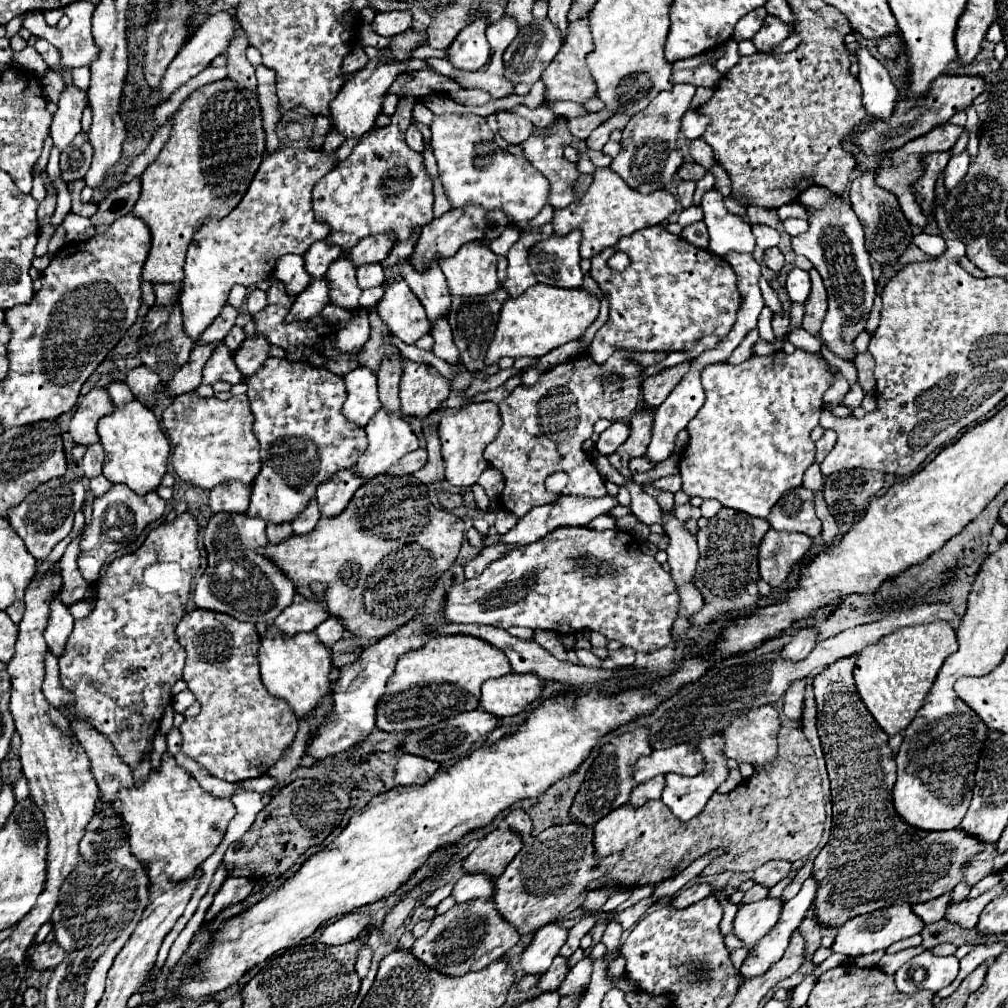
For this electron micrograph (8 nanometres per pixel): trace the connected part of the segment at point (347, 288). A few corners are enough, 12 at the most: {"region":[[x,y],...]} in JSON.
{"region":[[347,253],[331,263],[325,279],[331,303],[359,307],[361,287]]}

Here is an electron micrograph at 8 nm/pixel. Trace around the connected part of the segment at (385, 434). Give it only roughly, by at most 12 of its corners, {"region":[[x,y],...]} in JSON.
{"region":[[385,409],[365,431],[369,447],[353,471],[367,479],[385,473],[417,449],[401,415]]}

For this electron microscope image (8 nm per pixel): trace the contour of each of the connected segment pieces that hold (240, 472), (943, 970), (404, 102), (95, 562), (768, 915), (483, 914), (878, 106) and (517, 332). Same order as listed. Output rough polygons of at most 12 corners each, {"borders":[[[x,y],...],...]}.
{"borders":[[[247,395],[163,411],[175,473],[203,489],[261,469]],[[923,951],[895,973],[901,993],[951,985],[959,961]],[[417,97],[315,183],[327,243],[349,251],[433,221],[423,155]],[[113,485],[93,501],[77,557],[95,583],[107,557],[165,513],[155,493]],[[773,897],[739,905],[735,935],[753,947],[779,919]],[[491,899],[431,921],[411,953],[445,975],[481,971],[519,933]],[[865,49],[855,51],[863,107],[889,119],[897,87],[887,69]],[[585,289],[509,297],[485,353],[543,357],[597,319]]]}

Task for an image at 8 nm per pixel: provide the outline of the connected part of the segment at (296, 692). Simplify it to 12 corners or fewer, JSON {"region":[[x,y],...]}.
{"region":[[267,627],[267,691],[307,719],[329,695],[331,653],[315,633]]}

